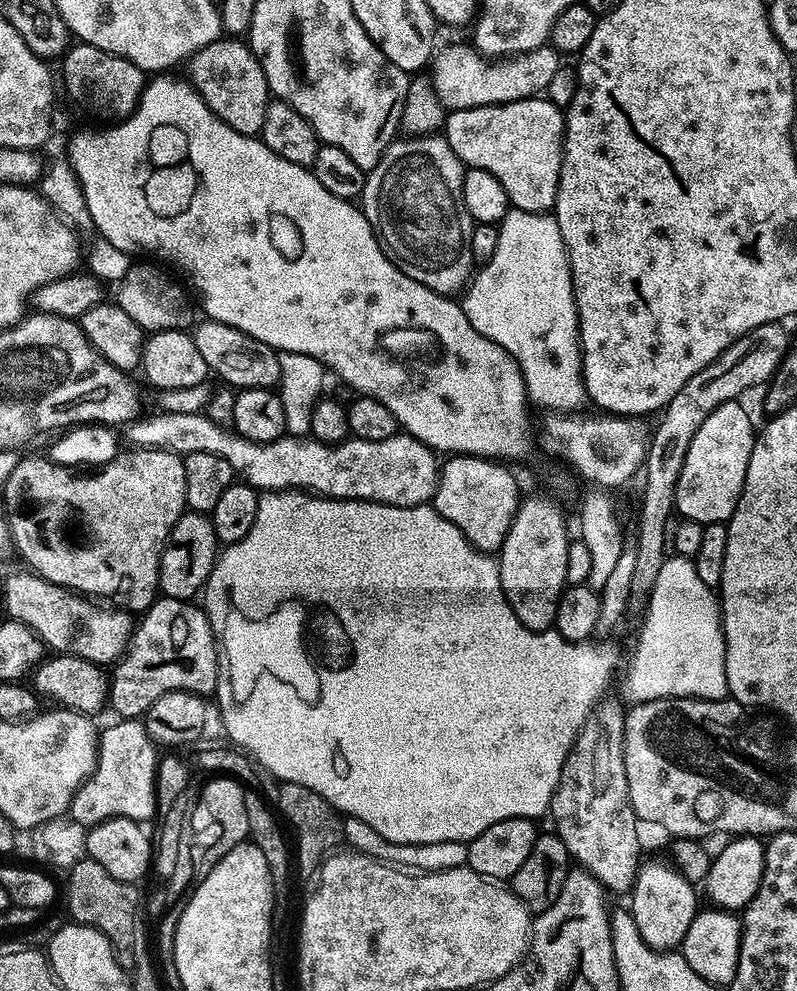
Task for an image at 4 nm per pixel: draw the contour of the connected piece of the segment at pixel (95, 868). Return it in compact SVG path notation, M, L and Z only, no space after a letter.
M82 859L72 868L67 869L68 876L68 912L73 921L85 924L94 930L98 930L110 942L110 946L116 952L116 960L125 970L135 969L134 962L138 950L146 943L144 937L144 908L140 905L140 892L136 884L127 884L118 878L113 878L98 862L90 859Z

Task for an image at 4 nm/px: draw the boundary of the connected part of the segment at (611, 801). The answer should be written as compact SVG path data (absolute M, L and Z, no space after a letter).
M601 698L586 718L574 746L568 751L558 786L552 795L550 817L556 823L555 835L562 838L569 857L576 860L583 871L590 873L600 883L601 889L612 892L631 893L636 882L636 873L641 867L640 832L636 812L630 802L626 766L624 765L624 717L625 705L616 700Z

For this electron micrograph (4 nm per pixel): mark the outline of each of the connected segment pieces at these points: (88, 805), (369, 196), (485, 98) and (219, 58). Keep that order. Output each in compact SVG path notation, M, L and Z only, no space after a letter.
M120 718L99 733L100 749L96 755L96 768L85 780L72 799L71 819L93 828L114 818L130 818L148 822L156 810L156 765L158 748L146 730L143 719Z
M443 135L413 136L393 140L364 182L362 211L386 258L441 296L463 293L474 275L474 221L462 198L465 171Z
M471 43L468 44L448 44L441 52L439 49L430 61L430 81L434 94L445 109L453 112L535 97L548 89L550 78L554 78L562 66L561 53L551 46L517 52L503 58L489 58Z
M221 38L216 40L210 46L206 46L195 52L194 55L189 56L186 61L187 68L186 79L188 83L196 89L196 93L204 99L206 106L218 119L229 124L234 130L238 130L238 134L260 136L262 122L266 118L266 110L270 103L270 93L266 74L258 62L258 58L252 53L251 47L243 39Z

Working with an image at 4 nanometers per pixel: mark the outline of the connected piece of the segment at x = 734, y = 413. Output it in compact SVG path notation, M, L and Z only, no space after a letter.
M731 400L714 410L686 450L686 462L676 483L675 511L685 520L699 524L722 524L733 514L746 482L746 466L756 445L757 429L752 429L752 420L743 408L743 403Z

